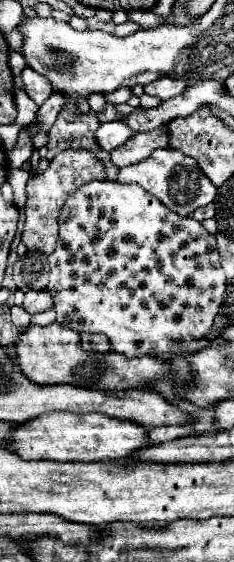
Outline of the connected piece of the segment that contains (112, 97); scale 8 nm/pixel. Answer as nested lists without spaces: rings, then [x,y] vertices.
[[[119,88],[111,94],[105,94],[105,100],[109,104],[125,104],[129,98],[131,98],[131,90],[127,90],[127,88]]]

